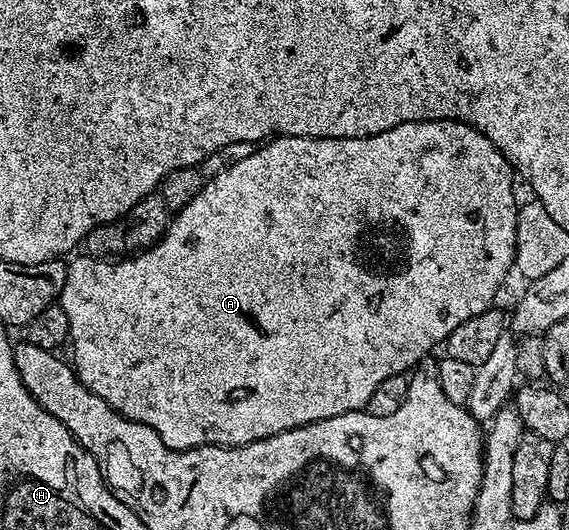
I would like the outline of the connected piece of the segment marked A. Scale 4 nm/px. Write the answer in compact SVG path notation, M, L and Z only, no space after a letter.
M433 119L423 123L405 123L396 125L396 129L388 129L384 133L376 133L368 137L355 139L313 139L312 137L292 137L279 135L261 145L255 146L254 152L244 161L236 161L230 167L224 168L219 175L209 176L203 182L200 193L188 205L184 205L166 225L166 232L153 247L139 251L137 255L123 257L117 261L95 259L85 253L79 254L79 259L71 258L66 268L66 280L62 286L60 306L64 309L64 317L68 317L68 348L74 372L78 379L96 397L108 401L114 411L119 411L126 419L148 425L174 451L187 451L193 447L236 447L248 445L257 439L272 437L276 433L284 433L288 429L296 429L300 425L308 425L316 421L324 421L328 417L336 417L340 413L360 411L365 408L368 397L372 397L372 389L393 375L400 375L417 368L422 359L434 346L445 344L446 338L456 325L460 325L468 317L476 317L491 306L498 286L506 279L506 274L512 271L514 261L515 239L517 237L517 221L519 208L514 205L514 183L510 180L512 168L506 158L488 141L486 135L480 133L468 123L460 123L457 119Z

